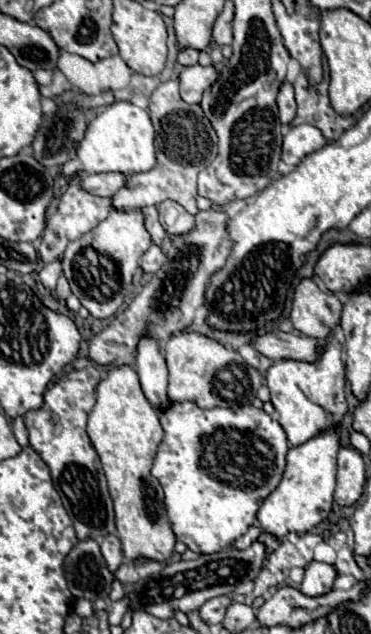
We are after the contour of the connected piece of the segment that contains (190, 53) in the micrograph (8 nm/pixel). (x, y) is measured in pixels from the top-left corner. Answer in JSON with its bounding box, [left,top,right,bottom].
[178,48,198,66]

